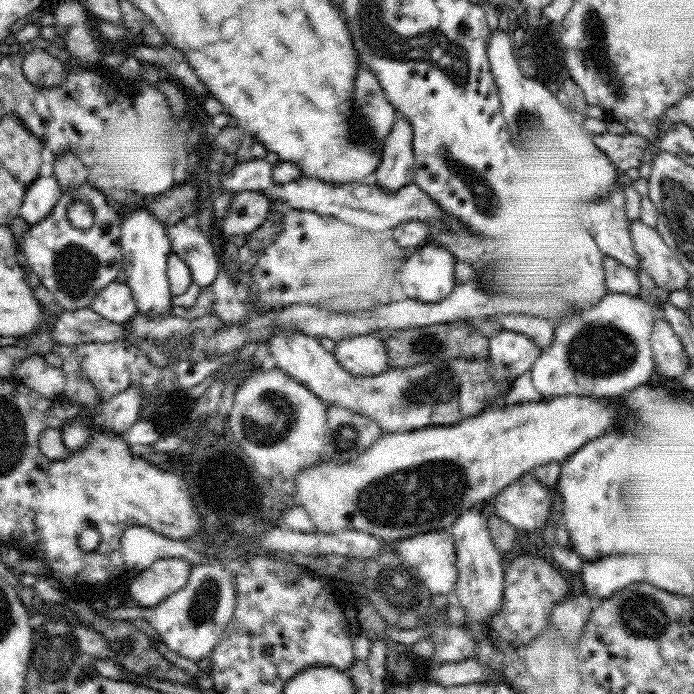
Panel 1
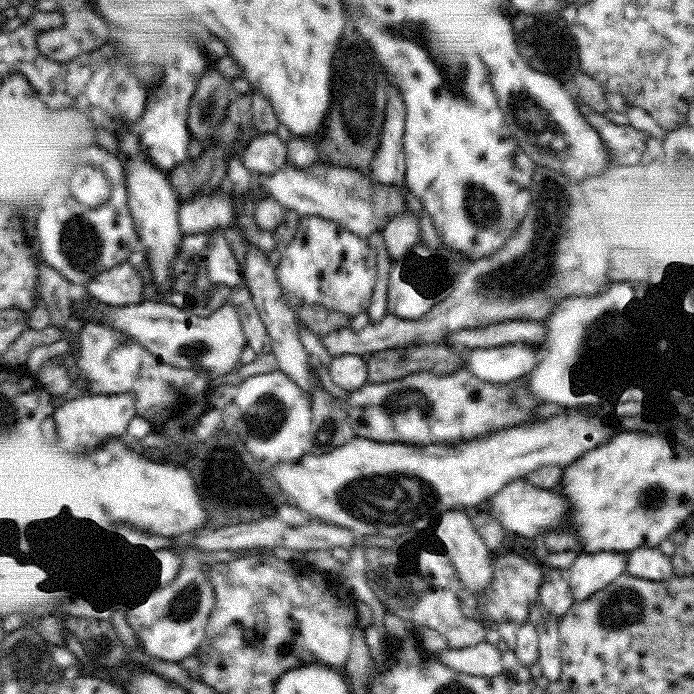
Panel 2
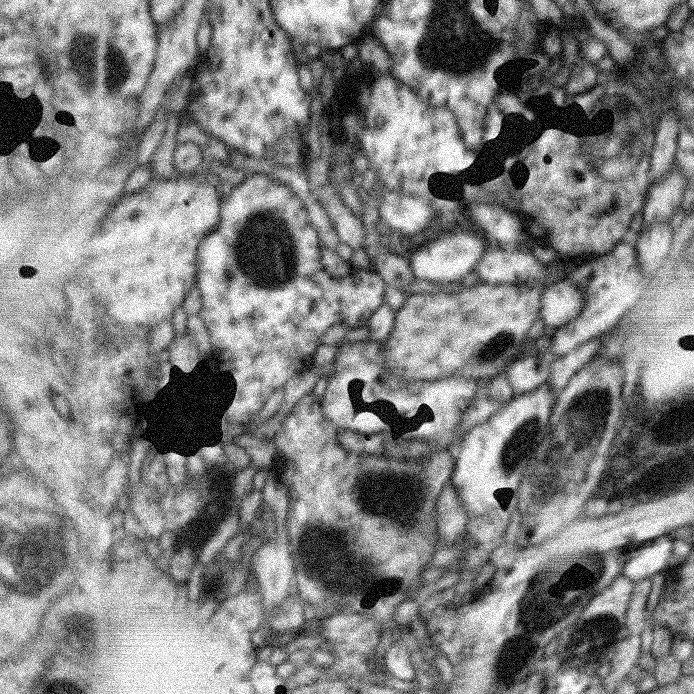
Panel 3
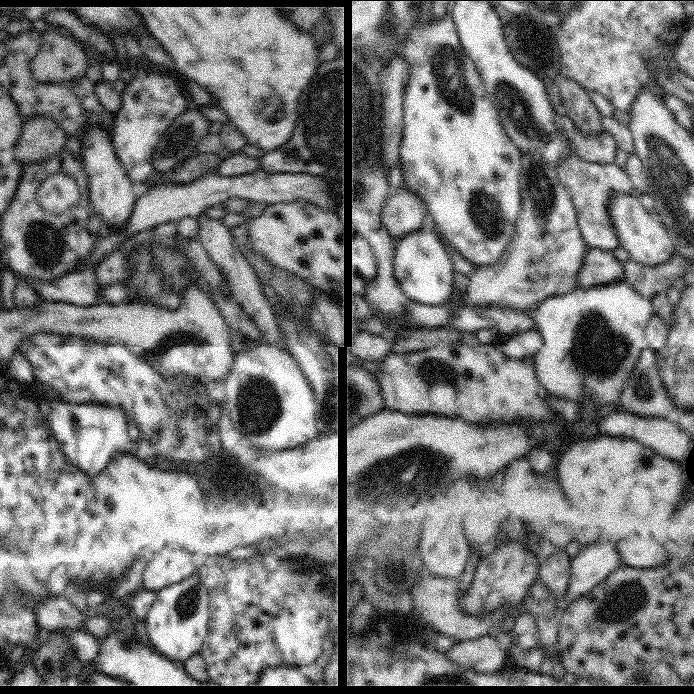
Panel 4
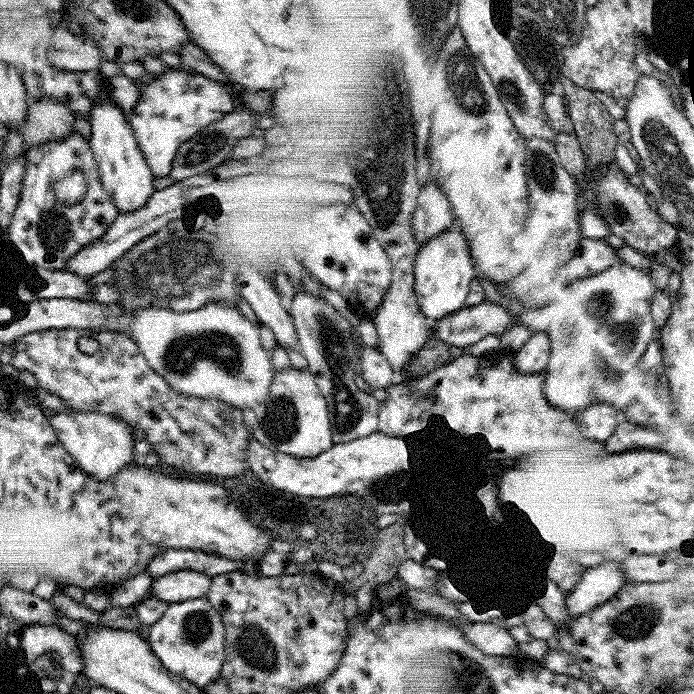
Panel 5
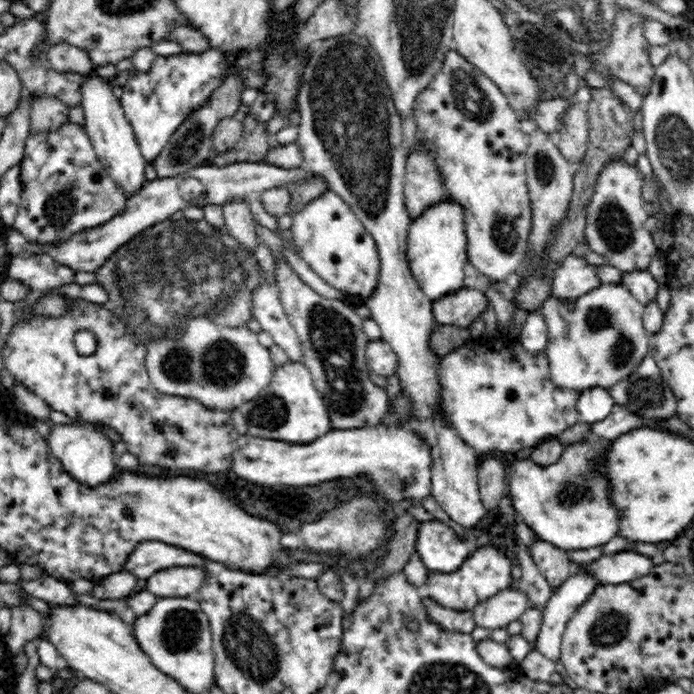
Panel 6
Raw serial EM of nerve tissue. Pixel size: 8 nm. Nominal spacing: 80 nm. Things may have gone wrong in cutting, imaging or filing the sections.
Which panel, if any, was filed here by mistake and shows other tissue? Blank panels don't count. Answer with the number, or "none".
3

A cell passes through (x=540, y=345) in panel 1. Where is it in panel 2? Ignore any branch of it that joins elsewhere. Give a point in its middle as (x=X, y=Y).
(x=494, y=335)

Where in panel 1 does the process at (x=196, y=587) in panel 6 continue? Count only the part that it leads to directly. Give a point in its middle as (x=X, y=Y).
(x=150, y=588)

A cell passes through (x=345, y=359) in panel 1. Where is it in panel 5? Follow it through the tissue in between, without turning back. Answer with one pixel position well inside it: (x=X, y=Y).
(x=374, y=367)

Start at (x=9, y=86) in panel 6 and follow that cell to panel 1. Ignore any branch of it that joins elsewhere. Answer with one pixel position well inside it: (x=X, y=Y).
(x=17, y=148)

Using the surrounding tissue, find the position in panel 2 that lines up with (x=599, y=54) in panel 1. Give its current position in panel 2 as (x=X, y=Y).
(x=620, y=45)

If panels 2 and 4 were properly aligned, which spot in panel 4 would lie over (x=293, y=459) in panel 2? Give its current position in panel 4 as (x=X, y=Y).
(x=294, y=454)

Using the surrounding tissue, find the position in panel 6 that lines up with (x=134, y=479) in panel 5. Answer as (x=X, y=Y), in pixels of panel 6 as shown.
(x=121, y=478)

